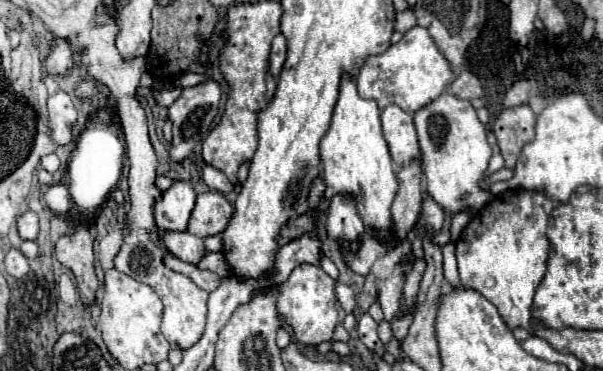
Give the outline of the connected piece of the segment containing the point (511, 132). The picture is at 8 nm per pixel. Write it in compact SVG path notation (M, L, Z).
M528 104L504 108L494 120L492 132L506 160L506 168L514 168L522 146L534 138L534 124L536 114Z

